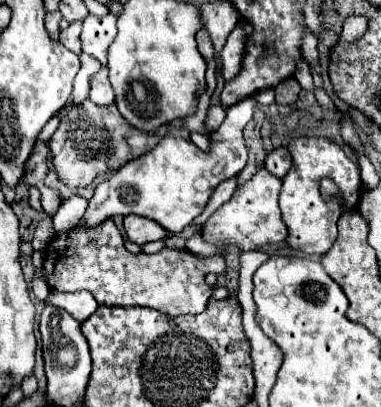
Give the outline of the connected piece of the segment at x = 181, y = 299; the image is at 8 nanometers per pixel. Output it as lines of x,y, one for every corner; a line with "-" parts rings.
107,219
99,227
89,229
75,229
71,233
59,235
51,241
47,247
47,259
45,259
45,281
51,289
57,287
57,291
75,293
75,291
91,291
99,305
119,305
119,307
151,307
157,309
169,317
177,315
197,315
205,309
213,287
205,283
205,275
211,271
225,271
223,257
209,257
207,261
193,255
187,249
161,249
159,253
147,255
147,253
129,253
123,245
123,237
115,223

